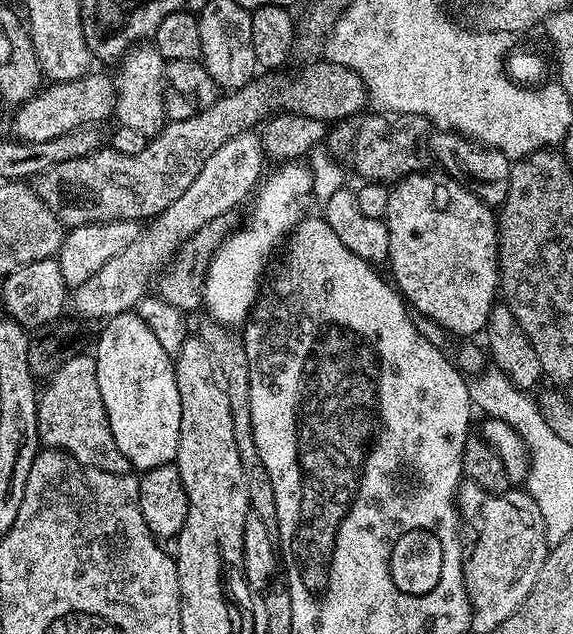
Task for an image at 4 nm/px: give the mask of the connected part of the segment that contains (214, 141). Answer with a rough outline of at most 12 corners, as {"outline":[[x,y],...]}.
{"outline":[[352,69],[259,74],[140,153],[37,176],[66,229],[149,221],[224,141],[282,112],[327,125],[368,103]]}

